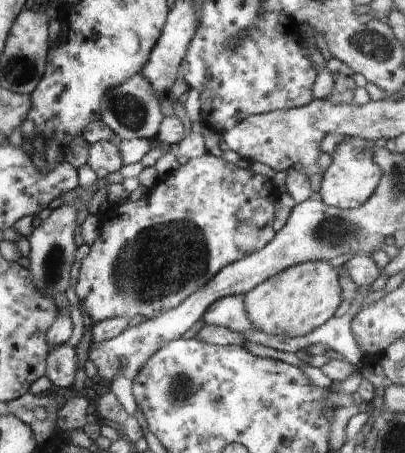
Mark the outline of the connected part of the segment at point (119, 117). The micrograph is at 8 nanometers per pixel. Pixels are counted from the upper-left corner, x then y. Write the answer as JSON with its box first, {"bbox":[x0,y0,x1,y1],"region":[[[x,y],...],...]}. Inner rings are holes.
{"bbox":[99,74,165,140],"region":[[[135,74],[125,82],[111,86],[111,90],[105,92],[105,100],[107,103],[101,103],[99,118],[115,135],[126,140],[155,139],[158,136],[159,124],[165,116],[158,105],[157,93],[145,76]]]}

